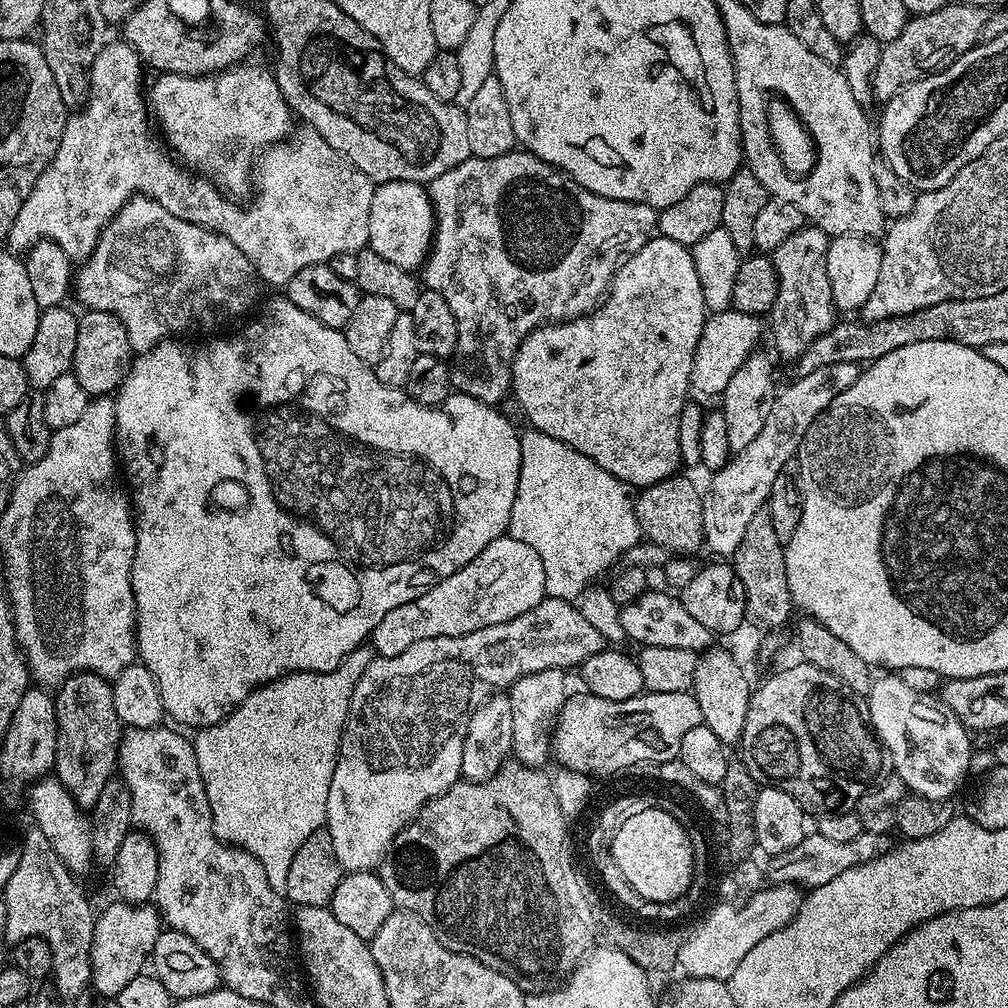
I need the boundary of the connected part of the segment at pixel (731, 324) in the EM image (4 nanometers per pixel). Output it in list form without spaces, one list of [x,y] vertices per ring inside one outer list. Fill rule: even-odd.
[[[735,310],[711,313],[702,326],[702,338],[698,338],[698,350],[694,350],[694,366],[690,377],[691,391],[701,392],[702,395],[713,396],[713,398],[719,397],[726,390],[730,378],[738,374],[738,366],[742,366],[742,362],[746,362],[746,358],[750,358],[750,354],[757,351],[759,344],[756,343],[760,340],[760,324],[762,324],[761,317],[742,314]]]

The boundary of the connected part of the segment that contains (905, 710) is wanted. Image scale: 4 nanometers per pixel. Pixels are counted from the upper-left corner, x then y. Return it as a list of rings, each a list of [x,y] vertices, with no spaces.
[[[880,674],[873,679],[872,688],[866,694],[866,703],[868,705],[868,723],[872,725],[873,732],[876,733],[876,739],[880,741],[883,751],[892,759],[892,764],[894,767],[895,775],[902,778],[905,789],[909,793],[921,796],[927,800],[947,800],[951,801],[953,799],[952,795],[959,790],[964,784],[964,779],[968,776],[968,767],[972,764],[972,740],[970,737],[969,729],[964,727],[964,724],[949,710],[949,708],[944,705],[943,700],[940,699],[939,695],[933,694],[931,692],[919,692],[914,690],[910,686],[906,686],[906,682],[902,682],[902,678],[898,674]]]

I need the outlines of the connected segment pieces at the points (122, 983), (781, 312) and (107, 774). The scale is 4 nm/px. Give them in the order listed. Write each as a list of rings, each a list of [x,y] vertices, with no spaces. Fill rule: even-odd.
[[[115,903],[106,905],[101,912],[99,909],[92,931],[91,987],[95,995],[101,998],[118,998],[122,990],[126,990],[126,986],[134,982],[134,978],[142,975],[154,950],[154,942],[158,942],[162,931],[162,917],[151,903]]]
[[[805,226],[790,234],[777,248],[770,253],[770,259],[774,270],[778,274],[778,298],[774,298],[774,306],[770,313],[772,320],[772,340],[776,343],[774,352],[789,362],[800,359],[800,355],[826,330],[830,330],[832,325],[837,323],[838,309],[834,302],[834,294],[830,294],[830,274],[826,274],[826,250],[828,249],[829,236],[824,231],[815,226]]]
[[[75,672],[73,676],[66,678],[64,683],[59,685],[54,699],[56,701],[56,721],[58,722],[54,776],[55,779],[62,782],[62,786],[80,808],[91,810],[98,802],[98,794],[102,794],[102,786],[106,786],[106,782],[113,779],[118,768],[122,725],[114,710],[112,684],[105,677],[93,672]]]

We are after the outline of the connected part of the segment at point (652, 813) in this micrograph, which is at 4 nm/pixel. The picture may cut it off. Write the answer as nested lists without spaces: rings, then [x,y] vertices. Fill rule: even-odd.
[[[658,806],[642,809],[627,819],[612,844],[612,857],[626,877],[626,882],[638,890],[652,906],[665,906],[678,901],[687,893],[695,866],[695,854],[692,853],[691,838],[678,816],[669,816],[666,810]]]

